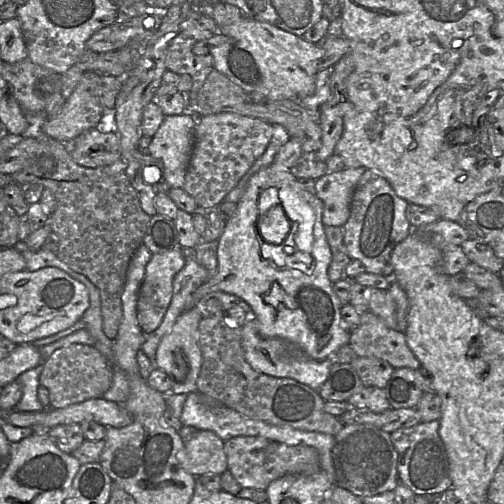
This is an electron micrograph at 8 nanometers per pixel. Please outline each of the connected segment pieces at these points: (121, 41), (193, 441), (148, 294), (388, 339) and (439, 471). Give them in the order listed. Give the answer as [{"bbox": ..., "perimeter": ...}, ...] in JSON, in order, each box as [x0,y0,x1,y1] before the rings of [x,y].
[{"bbox":[86,14,162,53],"perimeter":[[[143,14],[99,29],[86,41],[86,48],[96,53],[105,53],[125,47],[134,37],[151,38],[160,27],[162,18],[151,16],[155,21],[154,26],[146,29],[143,20],[148,16],[150,15]]]},{"bbox":[179,430,227,477],"perimeter":[[[198,430],[189,440],[184,441],[184,449],[179,453],[179,460],[184,469],[195,477],[205,474],[221,475],[227,470],[224,442],[212,431]]]},{"bbox":[137,247,184,335],"perimeter":[[[181,247],[153,254],[148,262],[137,303],[138,323],[146,335],[162,323],[172,299],[173,280],[184,266]]]},{"bbox":[349,311,420,369],"perimeter":[[[370,311],[360,312],[360,324],[350,331],[349,346],[358,357],[376,357],[393,368],[420,369],[404,332],[388,328]]]},{"bbox":[390,421,452,496],"perimeter":[[[440,421],[419,422],[409,428],[400,428],[390,434],[397,451],[397,470],[401,483],[416,495],[439,496],[452,487],[445,446],[439,436]]]}]

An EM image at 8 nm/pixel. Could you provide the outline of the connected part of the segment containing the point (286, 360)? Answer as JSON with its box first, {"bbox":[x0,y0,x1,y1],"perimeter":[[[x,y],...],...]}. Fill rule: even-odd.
{"bbox":[240,316,331,390],"perimeter":[[[253,316],[240,327],[242,349],[246,361],[257,372],[278,378],[292,378],[318,390],[326,381],[331,367],[331,358],[315,360],[309,357],[297,344],[279,337],[263,337],[258,329],[258,321]]]}

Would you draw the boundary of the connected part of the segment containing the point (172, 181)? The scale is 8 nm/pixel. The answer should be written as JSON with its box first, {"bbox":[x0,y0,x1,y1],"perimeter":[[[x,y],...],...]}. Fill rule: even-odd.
{"bbox":[148,112,198,188],"perimeter":[[[190,112],[165,116],[151,139],[148,154],[158,159],[163,166],[163,182],[167,188],[183,188],[185,175],[194,145],[194,130],[198,118]]]}

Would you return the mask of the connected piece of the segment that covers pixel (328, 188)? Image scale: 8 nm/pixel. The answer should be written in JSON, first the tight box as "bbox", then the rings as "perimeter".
{"bbox":[315,168,366,227],"perimeter":[[[345,168],[326,173],[315,181],[315,195],[323,203],[324,226],[343,227],[350,216],[351,200],[355,187],[366,168]]]}

